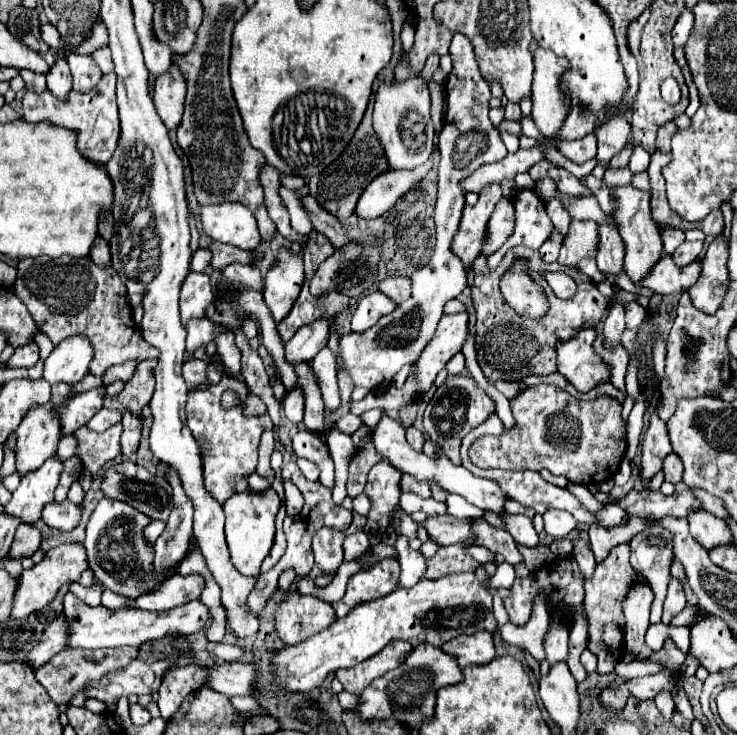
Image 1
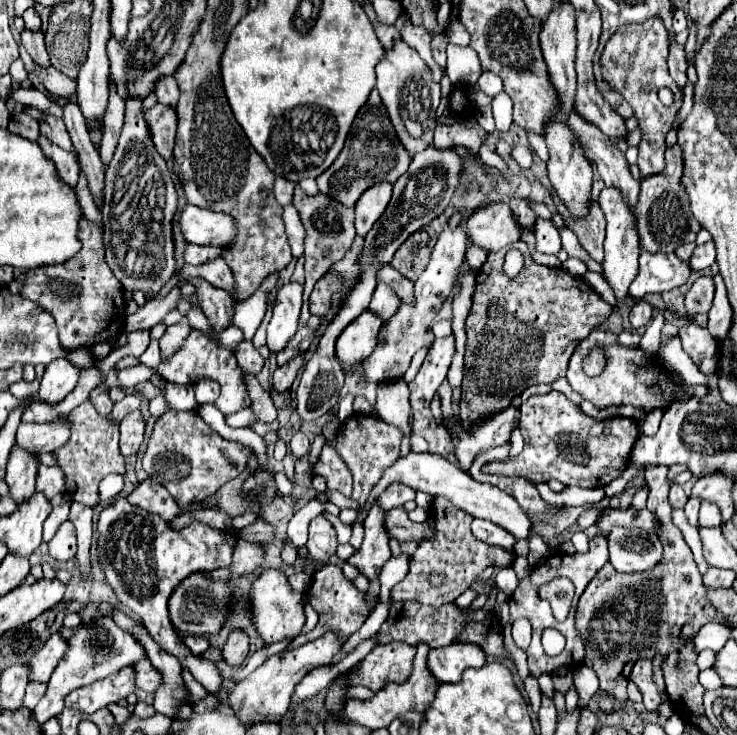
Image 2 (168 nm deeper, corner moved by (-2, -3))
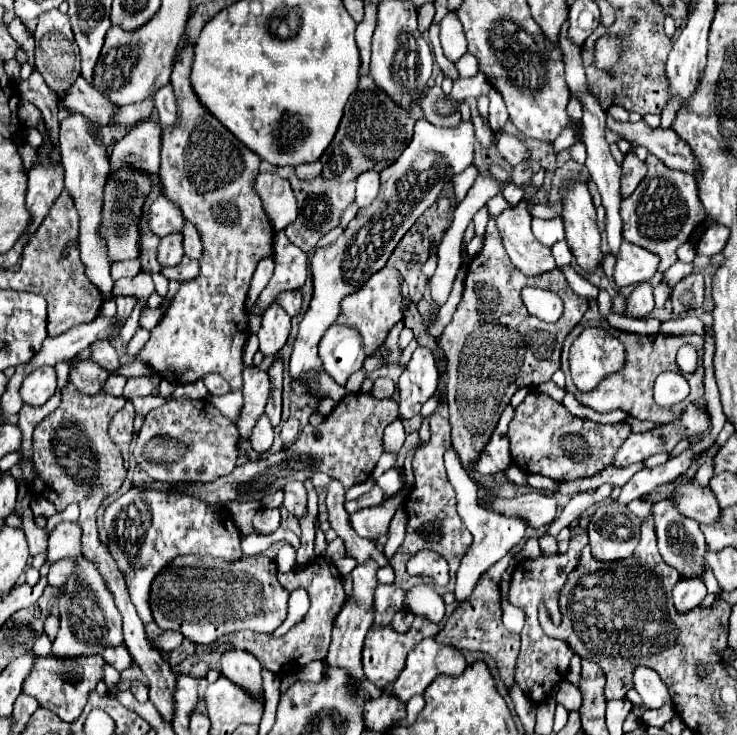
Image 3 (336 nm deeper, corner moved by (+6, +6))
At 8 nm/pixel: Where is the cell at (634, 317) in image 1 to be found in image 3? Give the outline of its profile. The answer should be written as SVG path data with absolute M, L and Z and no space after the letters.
M650 282L638 284L628 298L628 314L630 316L648 316L654 310L654 294Z

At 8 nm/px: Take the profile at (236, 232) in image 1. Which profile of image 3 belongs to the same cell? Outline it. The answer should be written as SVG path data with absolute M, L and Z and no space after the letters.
M158 196L148 210L148 226L156 236L164 236L164 234L172 234L172 232L180 232L184 224L184 216L182 210L170 202L166 196Z

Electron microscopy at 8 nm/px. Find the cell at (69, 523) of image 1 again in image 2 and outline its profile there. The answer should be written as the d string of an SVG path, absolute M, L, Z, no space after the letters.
M64 521L56 535L50 539L48 543L50 547L50 557L58 559L58 561L68 561L76 555L76 531L74 525L70 521Z

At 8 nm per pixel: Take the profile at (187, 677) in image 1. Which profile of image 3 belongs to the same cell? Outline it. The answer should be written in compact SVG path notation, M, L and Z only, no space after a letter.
M108 646L108 650L104 650L104 654L100 654L100 656L106 660L106 664L114 666L118 672L124 672L132 666L132 658L130 658L126 646Z

